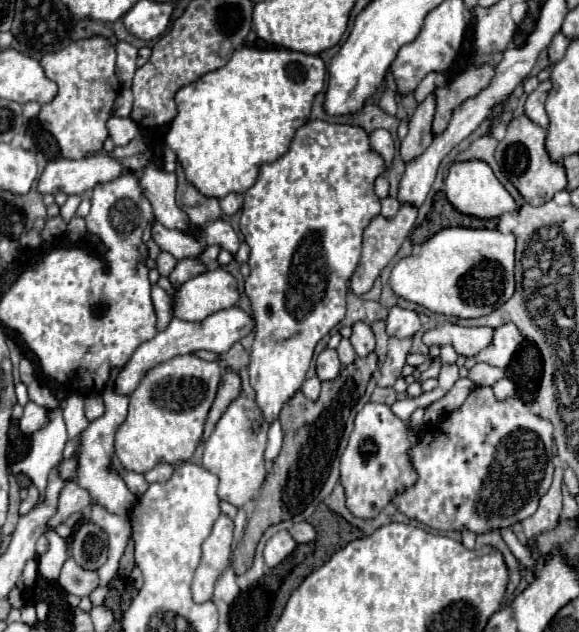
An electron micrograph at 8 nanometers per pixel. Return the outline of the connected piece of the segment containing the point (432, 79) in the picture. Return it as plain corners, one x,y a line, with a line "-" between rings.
432,72
432,74
428,74
428,76
418,84
418,88
416,88
416,102
420,104
426,96
432,94
432,90
434,90
438,84
444,84
444,82
446,82
446,76
444,76
442,72

